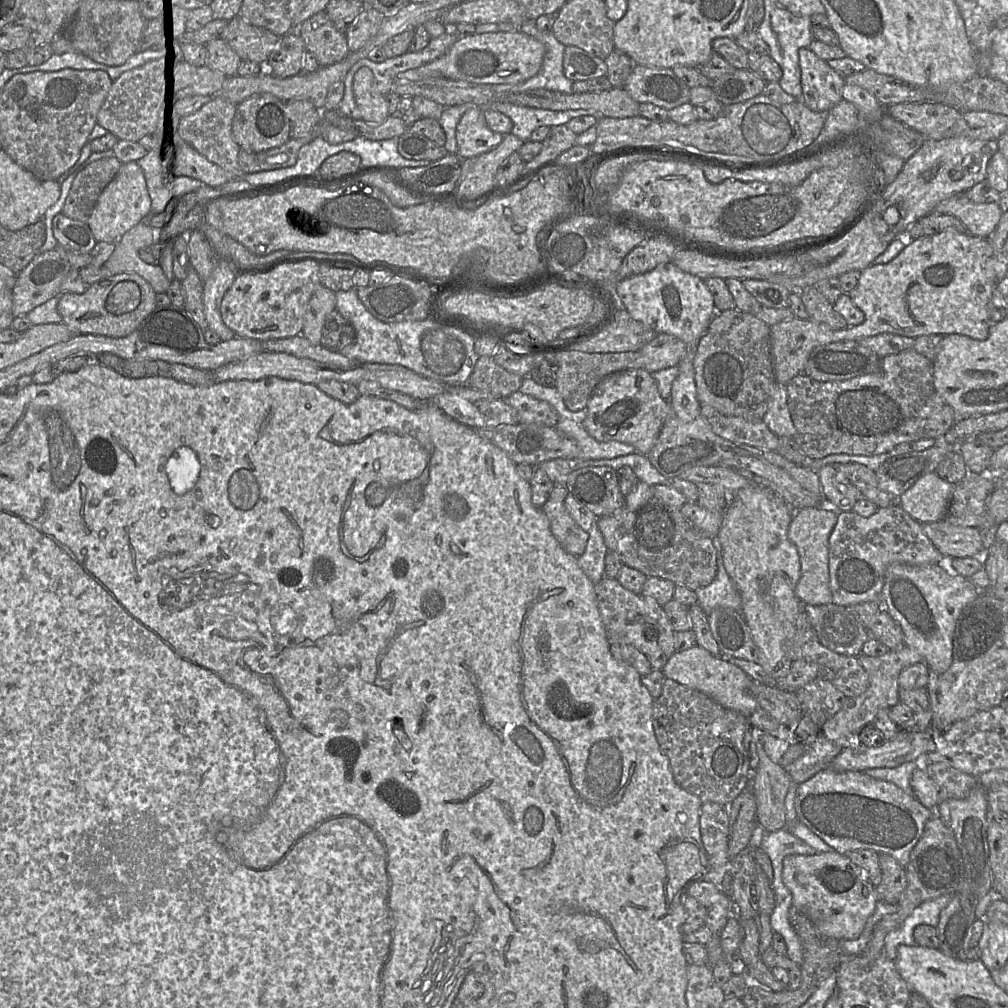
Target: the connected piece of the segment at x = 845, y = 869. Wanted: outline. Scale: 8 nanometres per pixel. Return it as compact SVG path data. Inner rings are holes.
M837 851L814 855L788 855L783 860L782 878L792 894L792 905L807 916L817 932L823 937L836 940L857 939L877 906L876 887L870 882L867 872L855 865L847 855Z

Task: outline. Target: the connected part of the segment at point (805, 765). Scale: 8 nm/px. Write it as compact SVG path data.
M821 732L806 751L784 769L791 779L801 784L813 777L817 772L828 767L829 763L842 750L840 746L828 740Z

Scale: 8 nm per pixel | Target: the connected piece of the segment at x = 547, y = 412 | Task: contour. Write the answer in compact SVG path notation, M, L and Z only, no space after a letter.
M519 390L505 398L518 413L519 423L535 423L555 427L558 422L556 409L548 402L539 400Z

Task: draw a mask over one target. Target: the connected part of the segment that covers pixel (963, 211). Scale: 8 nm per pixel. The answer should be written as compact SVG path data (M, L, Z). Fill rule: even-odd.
M964 193L941 201L932 211L959 219L970 234L988 238L996 229L1003 210L997 203L974 203Z

